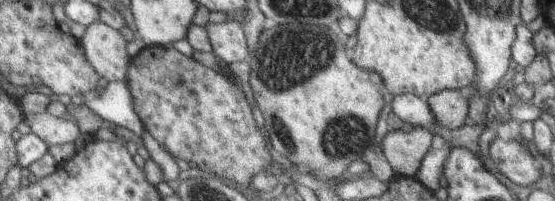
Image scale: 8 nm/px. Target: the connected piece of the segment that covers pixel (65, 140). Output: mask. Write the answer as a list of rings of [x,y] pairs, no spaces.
[[[51,113],[23,114],[22,119],[28,122],[32,133],[39,136],[48,147],[54,144],[70,144],[82,136],[75,120],[66,120]]]

